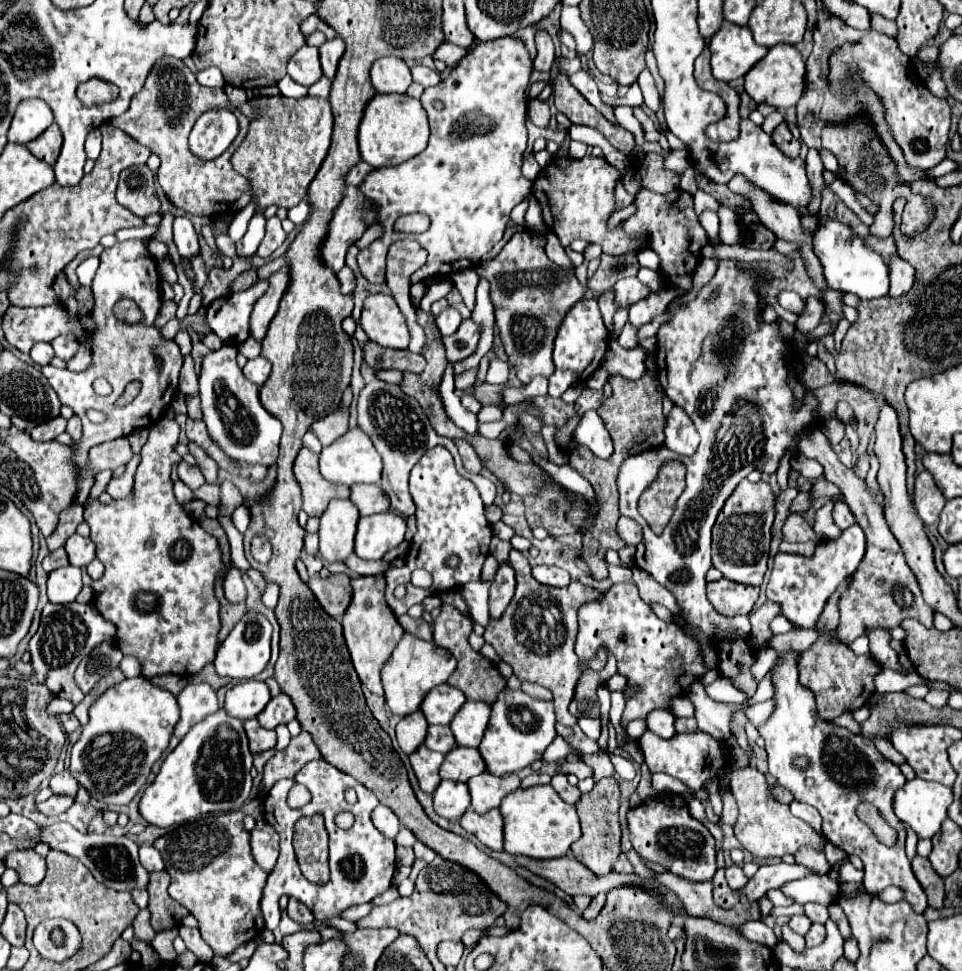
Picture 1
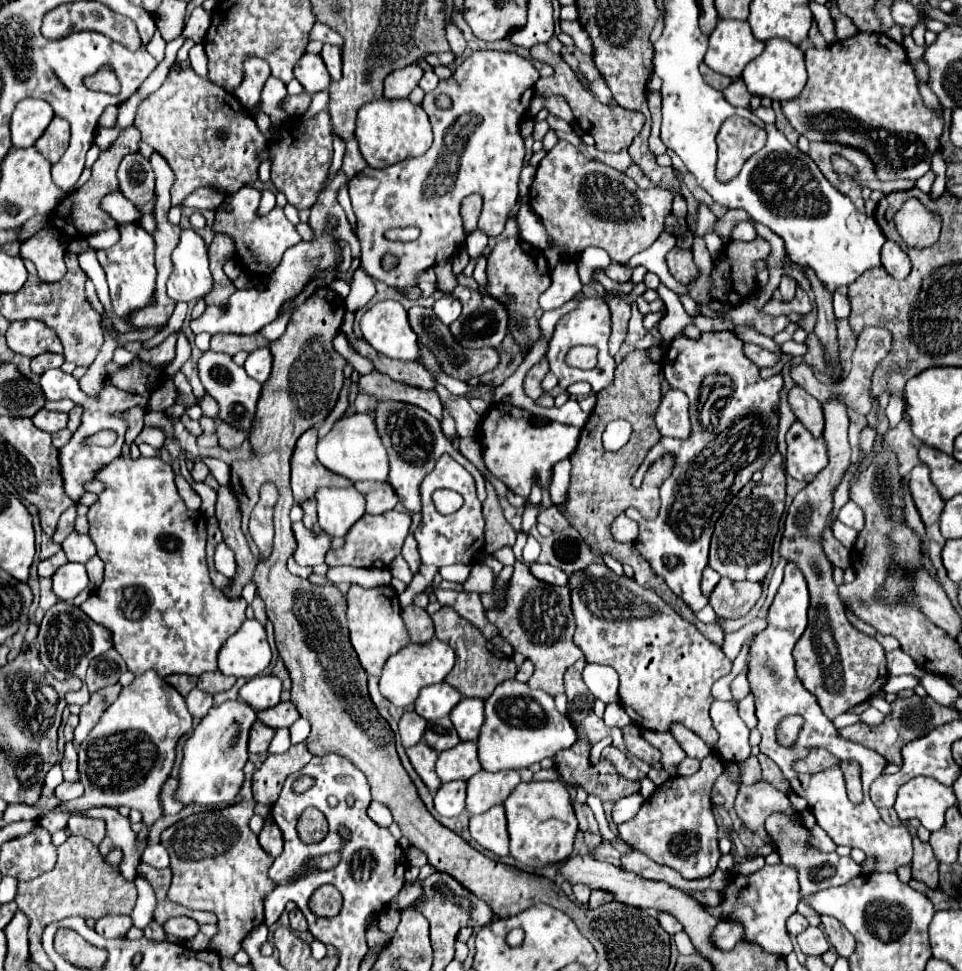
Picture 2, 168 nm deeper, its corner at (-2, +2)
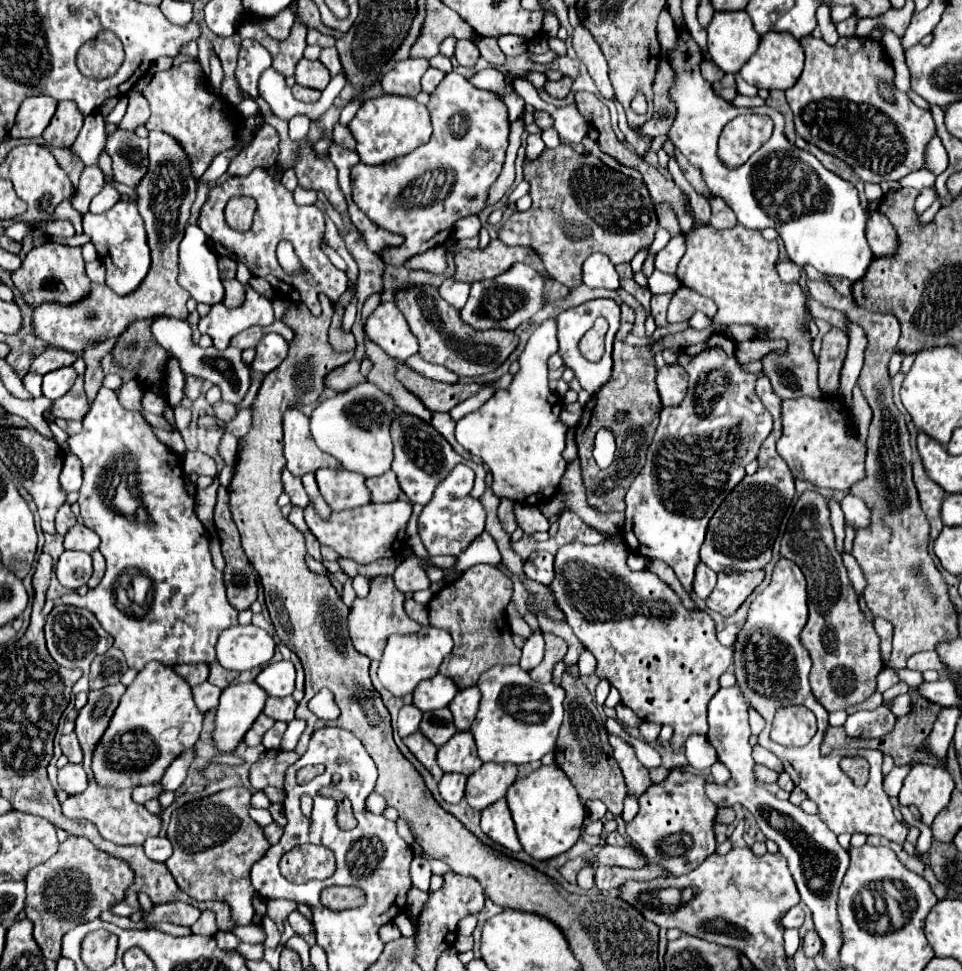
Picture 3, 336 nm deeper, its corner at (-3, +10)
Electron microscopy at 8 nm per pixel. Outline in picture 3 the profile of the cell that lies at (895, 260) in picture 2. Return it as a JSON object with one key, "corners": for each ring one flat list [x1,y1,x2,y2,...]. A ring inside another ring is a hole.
{"corners":[[872,211,872,217,868,219,866,237,876,257,890,257,896,253,896,247,898,247,896,231,890,225,888,217,882,217,878,211]]}

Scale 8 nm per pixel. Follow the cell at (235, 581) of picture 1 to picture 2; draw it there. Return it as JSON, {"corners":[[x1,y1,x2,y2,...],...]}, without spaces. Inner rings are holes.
{"corners":[[219,543,219,547,215,549,215,567,219,573,223,573,225,577,235,577,237,573,237,565,235,565,235,557,231,553,231,549,225,543]]}

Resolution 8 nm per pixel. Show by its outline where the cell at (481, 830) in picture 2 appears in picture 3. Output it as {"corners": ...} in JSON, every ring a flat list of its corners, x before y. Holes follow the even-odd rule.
{"corners":[[500,799,482,811,482,831,506,849,522,851,506,799]]}

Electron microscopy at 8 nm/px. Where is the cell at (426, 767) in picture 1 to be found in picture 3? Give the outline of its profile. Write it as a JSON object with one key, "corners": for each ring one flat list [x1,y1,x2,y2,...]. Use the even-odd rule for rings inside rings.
{"corners":[[420,731,412,733,410,737,406,737,404,743,416,755,416,759,434,775,434,779,440,781,444,773,442,773,442,769,436,763,436,745,432,745]]}

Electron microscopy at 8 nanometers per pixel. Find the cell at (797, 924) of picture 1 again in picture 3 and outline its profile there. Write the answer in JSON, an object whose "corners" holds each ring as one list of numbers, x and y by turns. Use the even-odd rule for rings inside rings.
{"corners":[[800,905,792,907,792,909,782,917,780,923,782,923,784,929,800,929,802,923,804,923,804,911,802,911,802,907,800,907]]}

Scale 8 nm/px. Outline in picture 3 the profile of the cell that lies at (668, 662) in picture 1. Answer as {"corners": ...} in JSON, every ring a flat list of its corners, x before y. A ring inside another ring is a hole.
{"corners":[[612,539,598,545,564,545,564,549,556,553,554,581,548,587,574,635,594,653,598,661,596,675,614,685,620,691,622,703,642,721,672,725,672,751,678,753,692,733,706,735,706,707,712,693,720,689,718,677,732,665,732,649,720,645,716,639,716,625,706,611,686,609,680,597,676,597,676,593,652,571,630,571,626,557,628,545]]}

